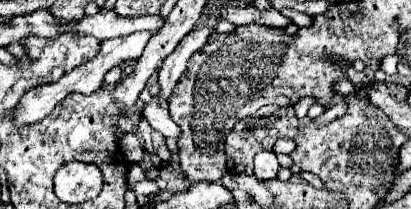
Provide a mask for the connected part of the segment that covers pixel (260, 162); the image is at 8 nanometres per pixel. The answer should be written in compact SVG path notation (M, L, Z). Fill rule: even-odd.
M260 152L258 156L254 156L254 176L258 180L276 178L278 168L280 168L280 164L278 164L274 152Z

